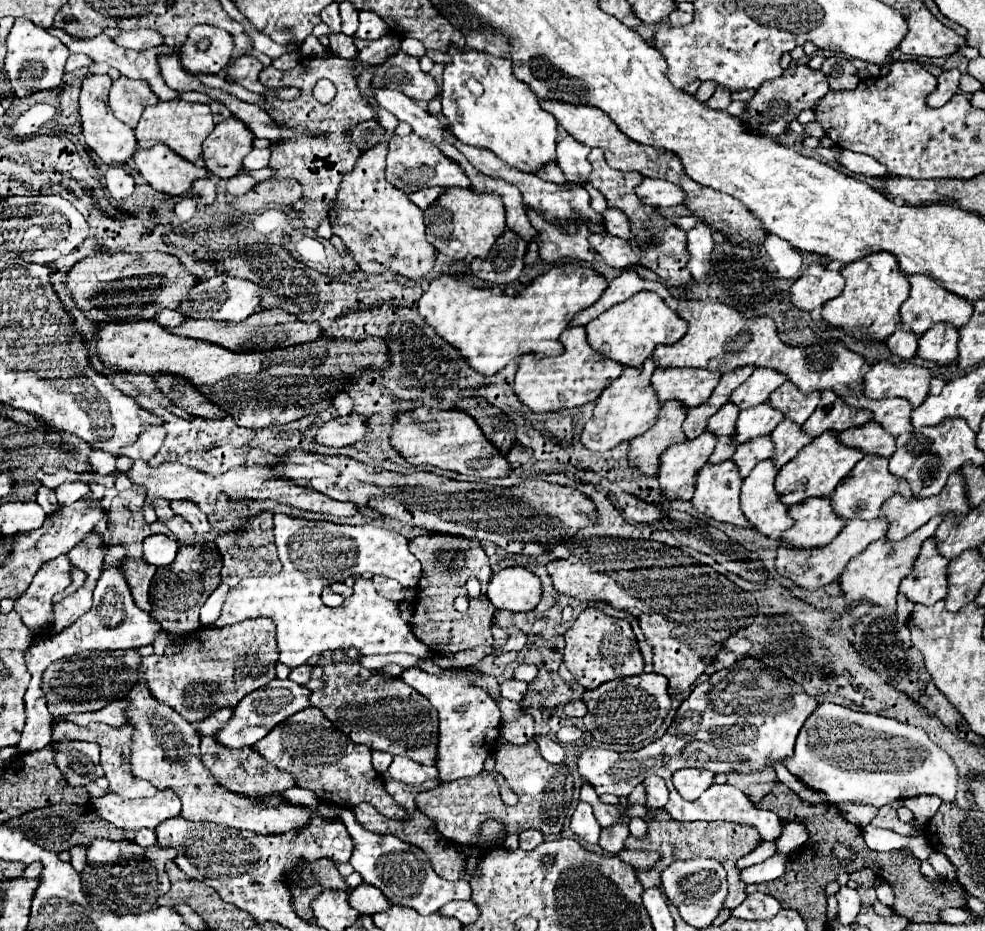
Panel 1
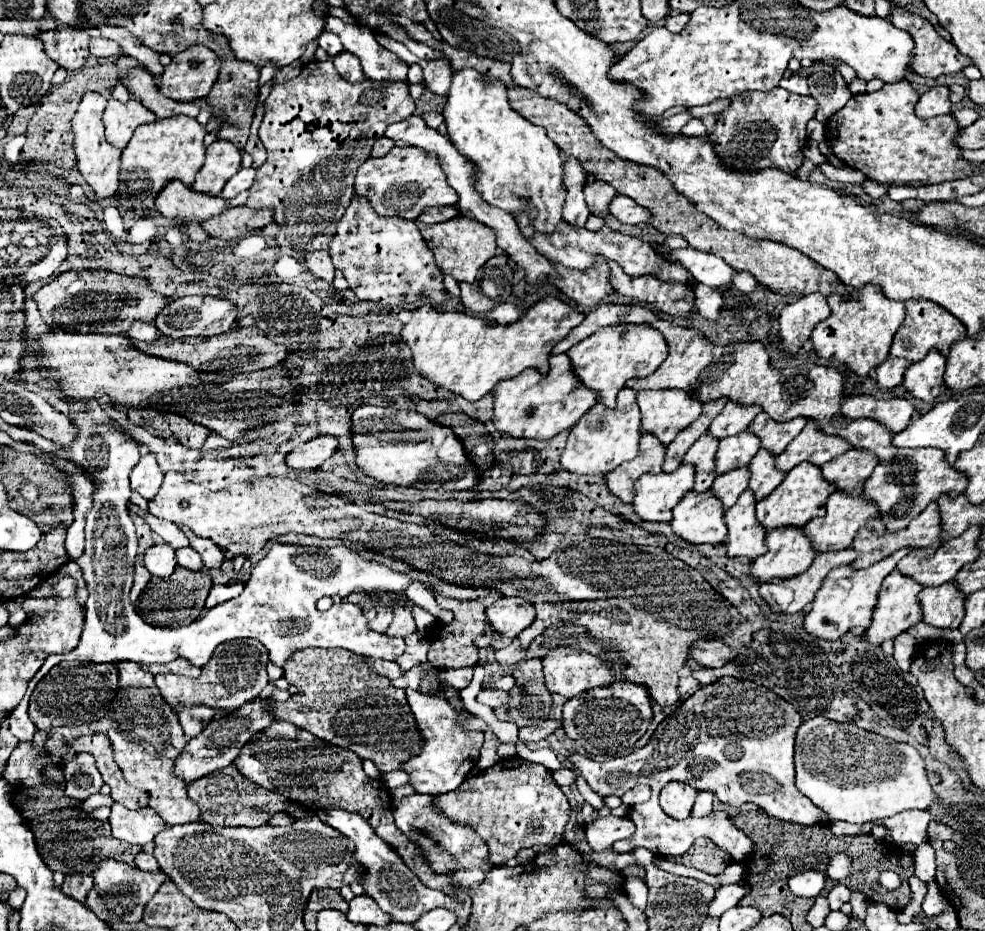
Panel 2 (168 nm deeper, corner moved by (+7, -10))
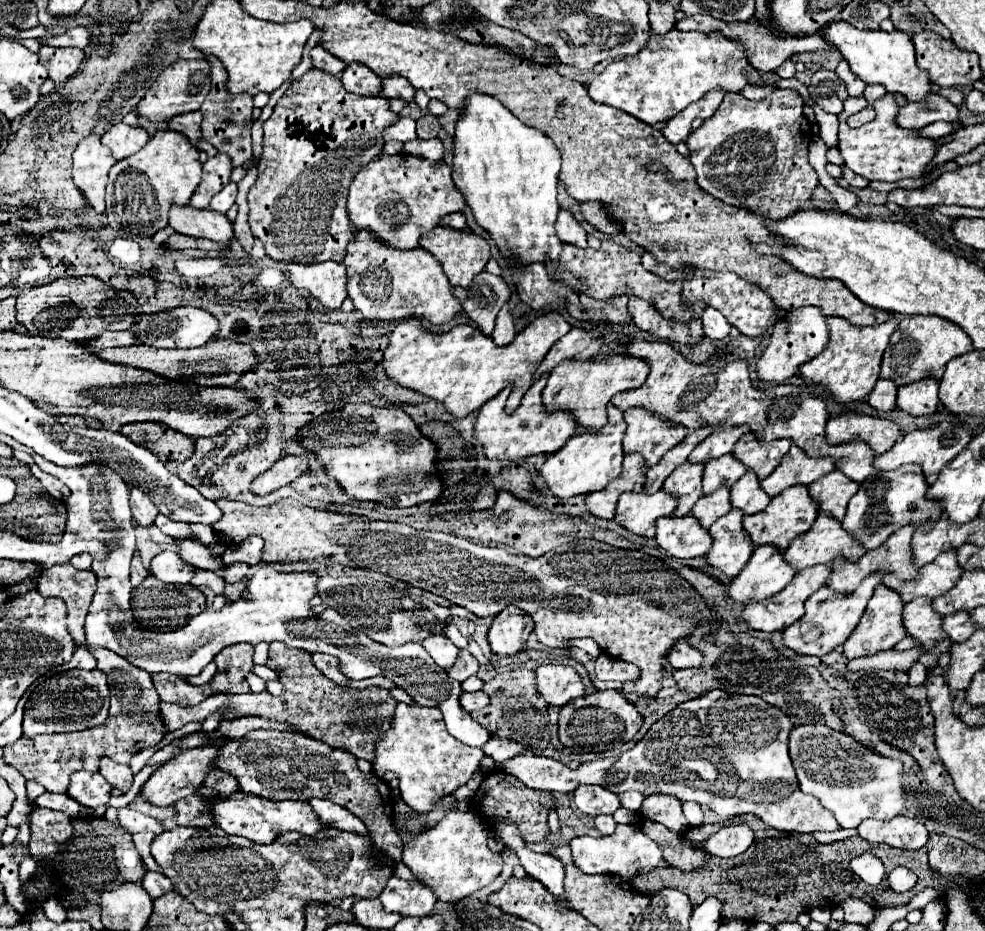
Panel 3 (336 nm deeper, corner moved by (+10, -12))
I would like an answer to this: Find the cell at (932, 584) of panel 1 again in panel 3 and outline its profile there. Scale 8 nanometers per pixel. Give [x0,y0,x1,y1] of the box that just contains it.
[842,584,906,660]

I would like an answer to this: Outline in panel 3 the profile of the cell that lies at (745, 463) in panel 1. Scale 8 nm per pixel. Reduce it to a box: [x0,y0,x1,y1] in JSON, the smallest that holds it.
[690,488,730,528]

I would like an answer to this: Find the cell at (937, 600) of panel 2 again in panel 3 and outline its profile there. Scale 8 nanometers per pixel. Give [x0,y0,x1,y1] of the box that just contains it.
[902,598,952,668]

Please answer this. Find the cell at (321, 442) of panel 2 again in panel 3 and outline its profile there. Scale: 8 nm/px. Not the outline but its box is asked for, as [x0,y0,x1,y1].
[250,456,308,496]

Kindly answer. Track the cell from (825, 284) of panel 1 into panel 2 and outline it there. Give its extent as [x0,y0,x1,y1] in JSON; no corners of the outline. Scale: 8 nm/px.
[779,292,827,354]

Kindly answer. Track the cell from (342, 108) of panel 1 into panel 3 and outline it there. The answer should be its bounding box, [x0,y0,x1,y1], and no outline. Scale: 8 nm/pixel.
[248,70,398,264]

